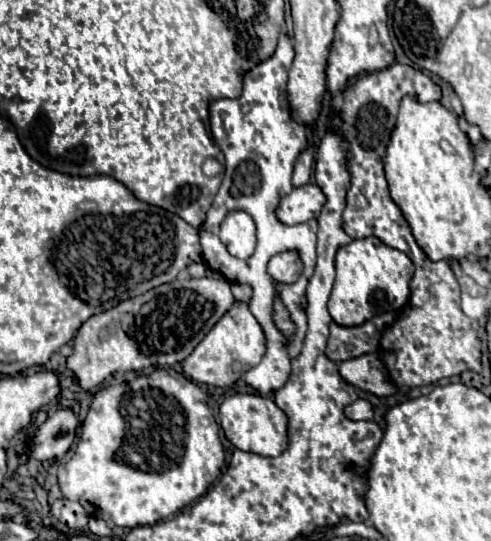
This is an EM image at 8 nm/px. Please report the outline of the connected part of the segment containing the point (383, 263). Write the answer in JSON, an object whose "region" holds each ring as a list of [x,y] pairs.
{"region":[[[376,237],[354,239],[350,245],[340,247],[336,255],[336,283],[328,301],[332,319],[342,327],[362,325],[364,321],[388,313],[400,311],[410,297],[410,279],[414,265],[406,253],[384,245]]]}

